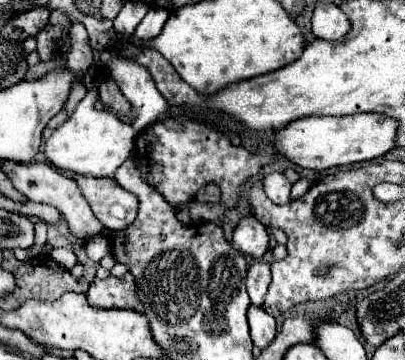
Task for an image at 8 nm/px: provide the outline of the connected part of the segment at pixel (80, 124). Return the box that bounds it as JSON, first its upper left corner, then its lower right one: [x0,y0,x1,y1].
[44,89,134,179]

